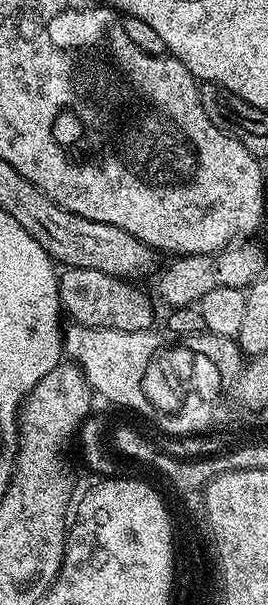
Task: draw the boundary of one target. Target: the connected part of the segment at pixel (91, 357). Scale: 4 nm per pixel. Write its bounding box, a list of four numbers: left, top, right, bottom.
[63,325,157,412]

